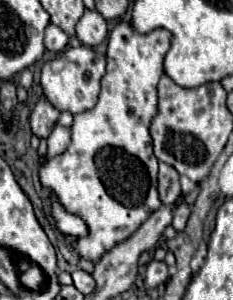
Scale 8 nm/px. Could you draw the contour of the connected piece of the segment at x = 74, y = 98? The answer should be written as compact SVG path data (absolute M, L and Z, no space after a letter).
M78 46L78 48L64 50L58 58L62 60L62 68L60 70L54 72L50 62L46 62L44 68L42 68L40 84L42 84L44 98L60 112L68 110L68 112L76 114L76 112L84 112L84 110L92 108L96 104L96 100L98 100L100 78L104 76L104 68L106 68L106 56L94 52L88 46Z

